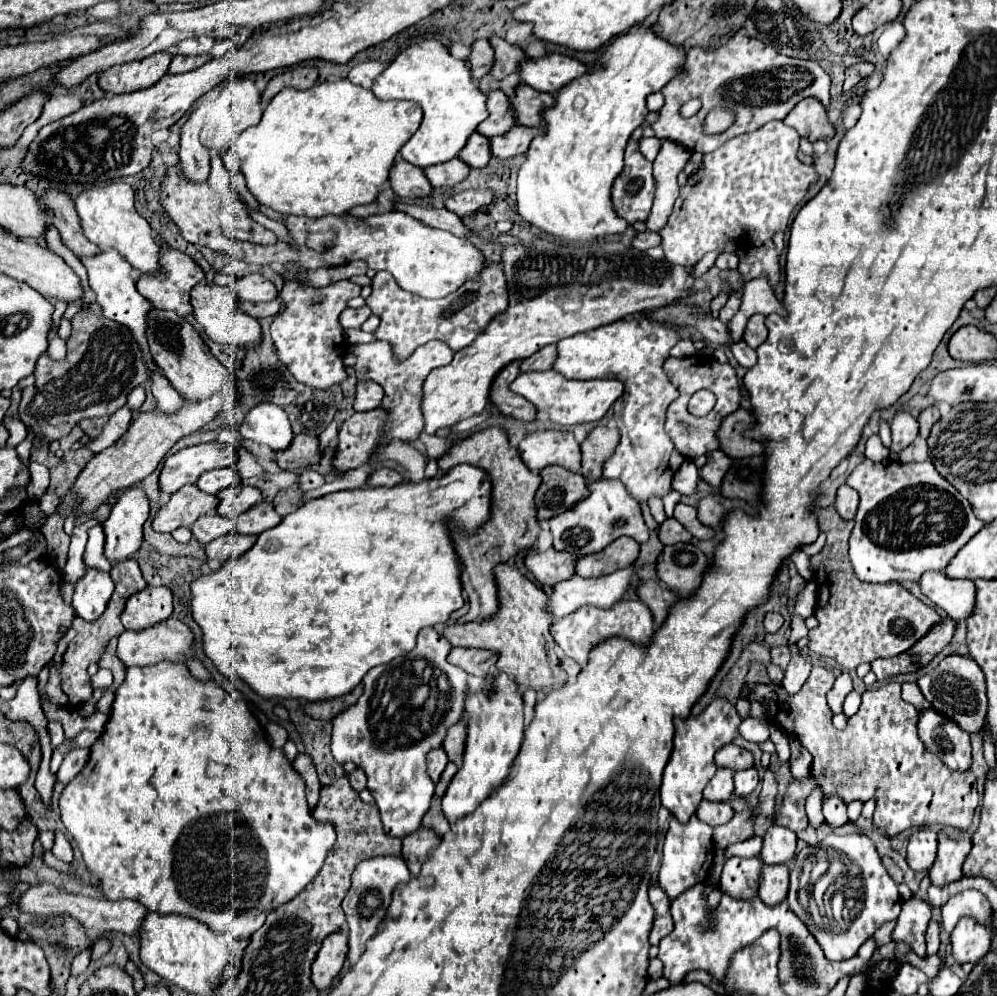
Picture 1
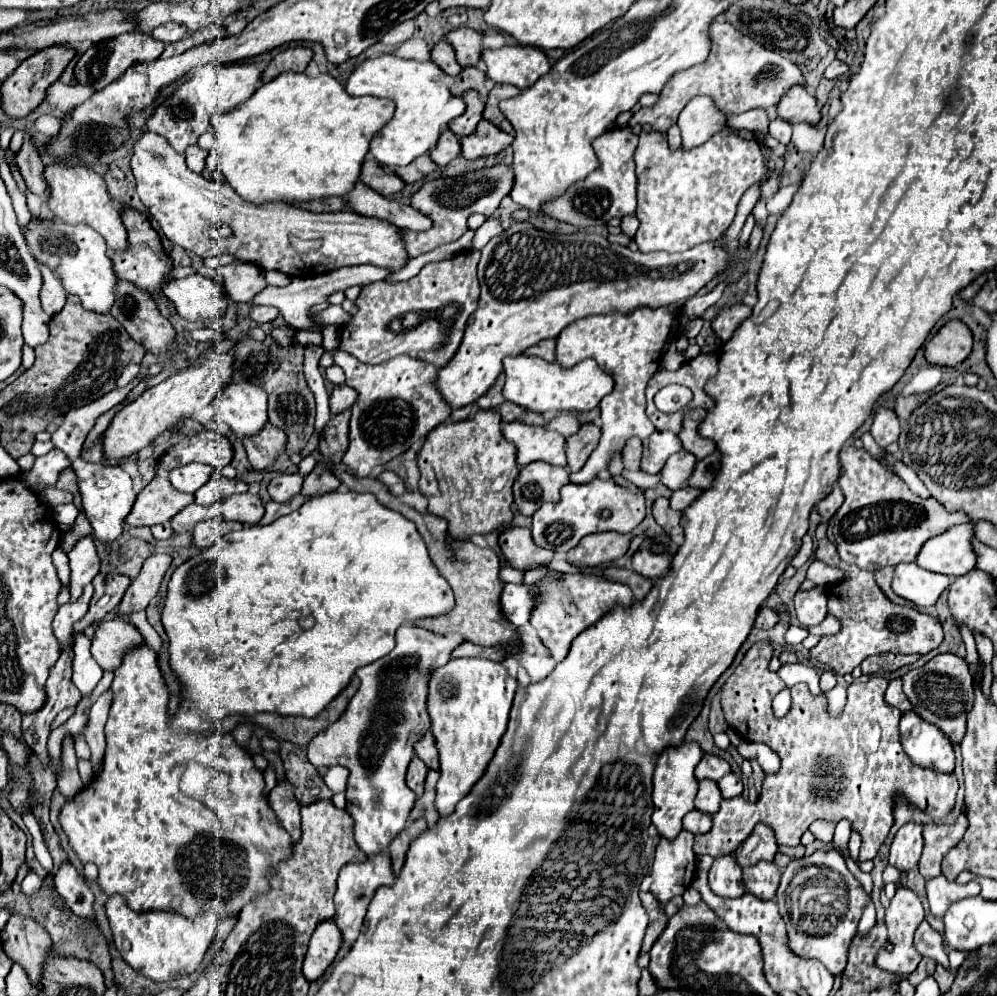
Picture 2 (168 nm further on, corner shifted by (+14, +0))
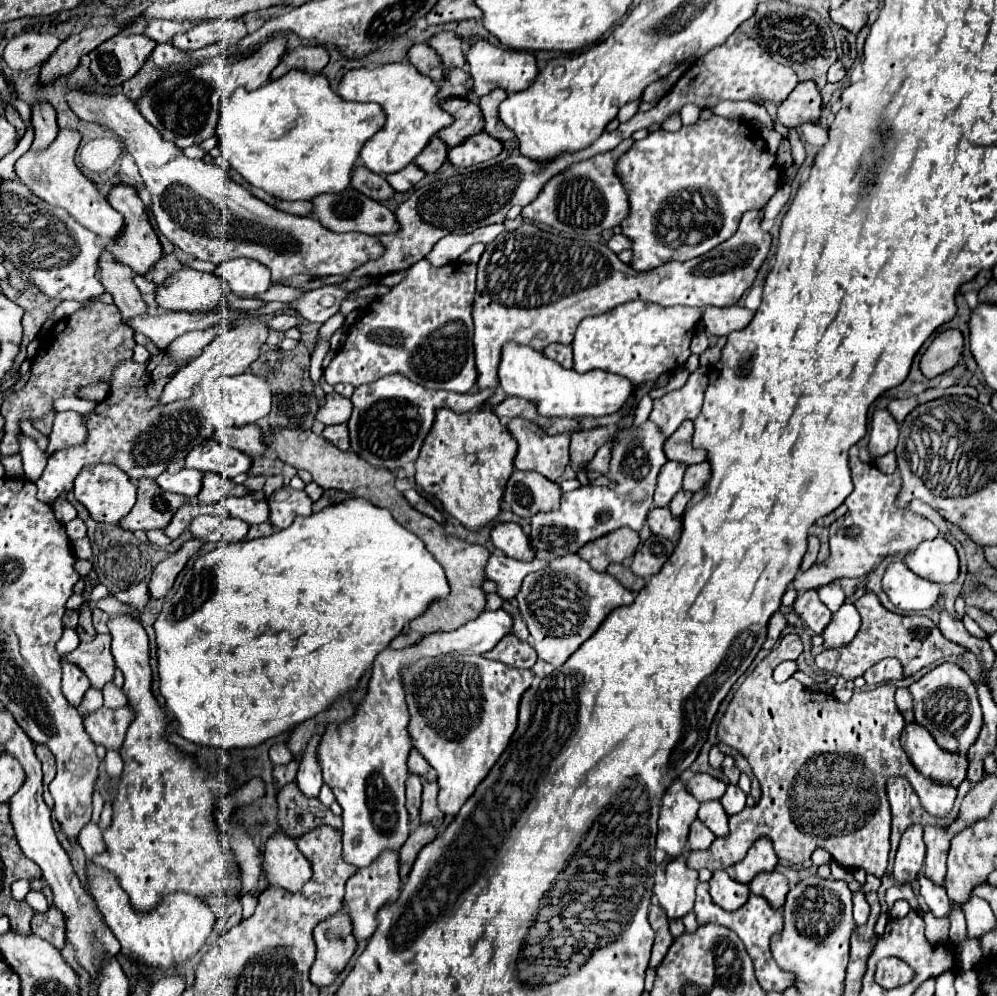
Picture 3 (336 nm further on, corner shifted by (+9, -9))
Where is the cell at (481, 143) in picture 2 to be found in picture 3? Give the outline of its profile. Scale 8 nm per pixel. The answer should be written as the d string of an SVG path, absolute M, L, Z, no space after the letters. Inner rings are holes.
M477 133L471 135L469 139L465 139L461 145L447 149L447 161L453 163L455 167L469 167L469 165L477 165L481 161L493 159L503 151L501 141L493 139L491 135Z

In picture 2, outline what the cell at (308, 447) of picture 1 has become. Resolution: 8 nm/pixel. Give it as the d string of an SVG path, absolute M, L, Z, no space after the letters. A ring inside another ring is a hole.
M268 424L260 436L256 438L244 438L244 448L248 452L248 460L254 470L268 470L276 458L286 450L286 434L284 430Z

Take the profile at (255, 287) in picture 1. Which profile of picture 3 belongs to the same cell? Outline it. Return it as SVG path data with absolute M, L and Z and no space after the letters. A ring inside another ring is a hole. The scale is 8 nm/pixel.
M229 259L227 263L221 263L215 271L237 297L253 297L257 293L263 293L271 285L271 273L265 265L253 261L253 259Z

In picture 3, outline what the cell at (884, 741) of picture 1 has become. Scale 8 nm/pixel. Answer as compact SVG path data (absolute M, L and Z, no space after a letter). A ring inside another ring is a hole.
M785 635L779 643L779 649L773 649L753 669L753 673L745 677L719 723L717 741L729 745L749 761L761 785L761 801L729 817L731 835L727 835L725 839L715 839L713 845L705 851L691 851L687 855L687 865L695 871L703 867L709 871L717 871L739 863L745 857L747 849L763 835L773 841L779 859L785 859L789 863L805 863L811 859L815 849L823 847L841 867L849 871L865 869L869 875L881 879L887 869L887 857L891 847L891 809L885 791L887 779L893 775L905 777L911 783L917 797L921 799L923 809L935 817L945 817L953 807L957 791L953 787L937 785L931 779L925 779L921 773L917 773L917 769L909 763L909 757L899 745L905 719L895 705L897 687L891 683L883 683L869 691L855 691L849 703L839 703L833 695L811 691L803 687L799 681L775 683L773 669L783 661L795 661L801 653L803 643L799 635Z

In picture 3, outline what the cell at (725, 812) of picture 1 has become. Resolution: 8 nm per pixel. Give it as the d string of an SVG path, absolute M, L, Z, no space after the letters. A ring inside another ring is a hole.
M695 819L693 825L691 825L691 833L689 833L689 847L691 847L691 851L709 849L713 841L715 841L715 837L711 835L711 831L699 819Z

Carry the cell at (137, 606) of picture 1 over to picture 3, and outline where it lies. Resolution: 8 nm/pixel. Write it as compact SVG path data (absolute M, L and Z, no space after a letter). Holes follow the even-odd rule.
M193 537L193 539L185 541L185 543L179 547L179 551L175 551L173 555L169 555L167 559L163 559L163 561L155 567L155 571L153 571L153 575L151 575L151 581L149 581L149 593L151 593L153 599L165 597L165 595L169 593L169 589L173 587L173 583L175 583L179 571L185 567L185 563L187 563L195 553L199 553L199 549L203 547L203 543L205 543L205 541Z

